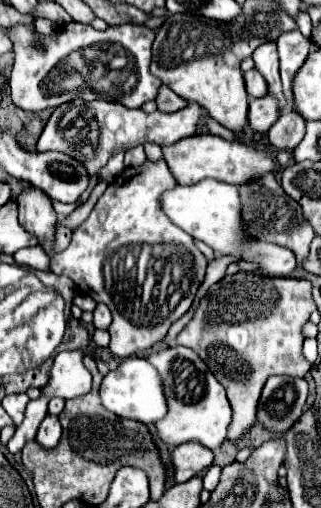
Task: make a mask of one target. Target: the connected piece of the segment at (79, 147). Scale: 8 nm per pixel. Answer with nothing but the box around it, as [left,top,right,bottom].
[37,100,201,174]

